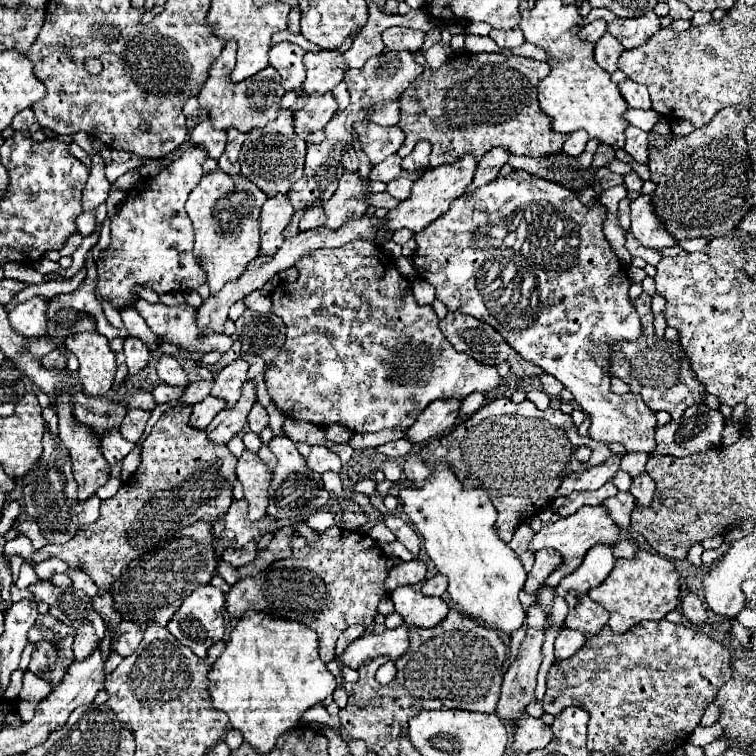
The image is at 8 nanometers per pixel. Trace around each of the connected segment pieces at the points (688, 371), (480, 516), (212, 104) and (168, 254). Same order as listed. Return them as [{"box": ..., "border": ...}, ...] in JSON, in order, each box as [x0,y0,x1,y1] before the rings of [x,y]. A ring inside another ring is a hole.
[{"box":[610,292,704,420],"border":[[[642,292],[632,304],[642,320],[642,336],[632,342],[620,340],[618,344],[614,344],[610,354],[610,374],[626,382],[634,394],[640,394],[650,410],[666,410],[672,420],[680,420],[686,408],[704,402],[704,386],[692,372],[690,358],[686,356],[686,350],[680,346],[680,342],[668,342],[654,334],[654,314],[650,310],[652,296]]]},{"box":[400,462,526,634],"border":[[[438,462],[422,488],[402,490],[400,500],[412,528],[422,536],[426,554],[438,572],[448,578],[448,594],[458,608],[488,628],[510,634],[526,618],[518,592],[526,582],[526,572],[516,552],[498,538],[494,528],[496,508],[482,490],[468,490],[450,472],[448,464]]]},{"box":[198,40,286,132],"border":[[[234,40],[226,42],[220,58],[216,58],[216,62],[212,64],[212,68],[208,72],[208,80],[202,86],[198,100],[202,106],[210,108],[210,118],[214,122],[214,128],[218,128],[218,130],[238,128],[240,132],[250,132],[256,126],[258,128],[266,126],[270,120],[274,120],[278,116],[280,100],[286,92],[280,84],[278,72],[272,68],[266,68],[240,84],[230,82],[230,72],[234,70],[234,64],[236,64],[236,48],[238,48],[238,44],[234,44]]]},{"box":[94,146,208,310],"border":[[[198,146],[190,148],[180,158],[176,158],[172,164],[168,164],[158,176],[142,178],[140,182],[136,182],[132,186],[124,204],[120,206],[116,216],[112,218],[110,244],[106,246],[106,252],[102,252],[94,262],[96,272],[98,272],[98,282],[96,282],[96,298],[98,300],[106,300],[116,310],[122,310],[126,306],[132,306],[134,300],[140,298],[140,296],[126,296],[128,292],[132,292],[134,286],[152,288],[158,294],[168,294],[168,292],[174,292],[174,290],[176,292],[196,290],[200,284],[206,282],[206,274],[202,272],[202,266],[198,264],[198,260],[194,256],[194,250],[192,250],[194,248],[192,222],[190,222],[190,218],[184,210],[184,202],[188,200],[188,194],[192,192],[192,188],[204,176],[202,164],[204,164],[206,158],[208,158],[206,152],[200,150]]]}]

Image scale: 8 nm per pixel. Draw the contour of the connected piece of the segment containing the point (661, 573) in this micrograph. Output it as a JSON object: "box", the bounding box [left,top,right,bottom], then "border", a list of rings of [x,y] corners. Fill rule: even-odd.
{"box":[588,550,680,634],"border":[[[640,550],[630,560],[616,560],[614,570],[608,574],[608,578],[598,588],[590,590],[588,596],[610,612],[608,626],[612,628],[612,632],[624,634],[642,620],[662,620],[668,612],[672,612],[678,606],[680,574],[676,572],[672,560]]]}

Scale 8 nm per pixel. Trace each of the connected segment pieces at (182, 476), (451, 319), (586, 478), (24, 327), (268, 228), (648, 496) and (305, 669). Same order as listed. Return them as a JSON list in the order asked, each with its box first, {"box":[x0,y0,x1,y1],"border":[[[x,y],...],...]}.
[{"box":[4,404,238,590],"border":[[[176,404],[176,406],[170,406],[160,416],[160,420],[156,422],[156,426],[152,428],[152,432],[146,436],[146,440],[142,444],[142,462],[140,462],[138,470],[128,478],[126,484],[122,484],[122,488],[116,492],[114,498],[102,500],[100,516],[94,524],[82,526],[70,542],[46,544],[42,550],[34,550],[32,542],[24,534],[20,534],[18,538],[6,542],[6,546],[4,546],[6,558],[18,554],[22,558],[42,562],[46,558],[56,556],[56,558],[68,562],[68,566],[74,570],[78,570],[78,564],[80,564],[82,570],[98,584],[100,590],[110,590],[110,586],[126,570],[126,564],[130,564],[130,560],[154,550],[164,540],[170,540],[174,536],[174,532],[178,532],[178,528],[190,526],[198,520],[210,520],[210,522],[218,520],[224,512],[228,512],[228,508],[232,504],[232,484],[236,478],[238,460],[226,446],[212,444],[206,438],[204,430],[190,428],[188,426],[190,414],[192,414],[192,406]]]},{"box":[440,312,544,378],"border":[[[448,312],[448,316],[444,320],[440,320],[440,330],[442,334],[446,336],[446,340],[458,350],[458,352],[466,352],[470,354],[476,362],[480,364],[486,364],[486,366],[500,366],[502,362],[508,362],[510,364],[510,372],[518,378],[532,378],[533,376],[540,377],[544,374],[541,368],[538,368],[534,362],[528,362],[524,360],[514,348],[510,348],[510,344],[486,322],[480,322],[472,316],[466,316],[466,314],[460,314],[460,312]]]},{"box":[554,456,622,498],"border":[[[610,456],[608,462],[604,462],[600,466],[594,466],[590,470],[586,470],[586,472],[566,476],[566,480],[562,480],[558,492],[554,494],[554,498],[568,496],[568,494],[580,492],[580,490],[598,490],[598,488],[602,488],[618,472],[620,458],[622,456]]]},{"box":[8,296,46,336],"border":[[[34,296],[8,312],[12,328],[20,336],[42,336],[46,332],[46,298]]]},{"box":[260,194,294,256],"border":[[[280,194],[274,198],[268,198],[262,206],[260,216],[260,254],[274,256],[274,252],[282,246],[282,230],[288,226],[294,210],[288,200],[288,196]]]},{"box":[630,472,656,506],"border":[[[646,472],[632,478],[630,494],[638,500],[638,506],[650,506],[652,498],[654,498],[654,490],[656,490],[656,484]]]},{"box":[208,610,338,752],"border":[[[256,610],[238,620],[208,680],[214,708],[228,714],[232,728],[240,730],[256,752],[270,752],[278,736],[294,728],[302,714],[330,696],[338,684],[318,656],[312,628]]]}]

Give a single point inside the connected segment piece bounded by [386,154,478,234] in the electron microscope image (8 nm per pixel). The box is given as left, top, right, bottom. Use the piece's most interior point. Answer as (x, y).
(431, 196)

